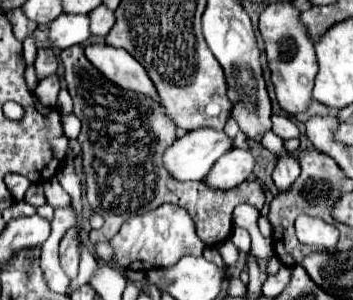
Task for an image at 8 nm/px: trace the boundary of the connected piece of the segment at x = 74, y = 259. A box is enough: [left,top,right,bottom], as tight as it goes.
[59,228,79,278]

